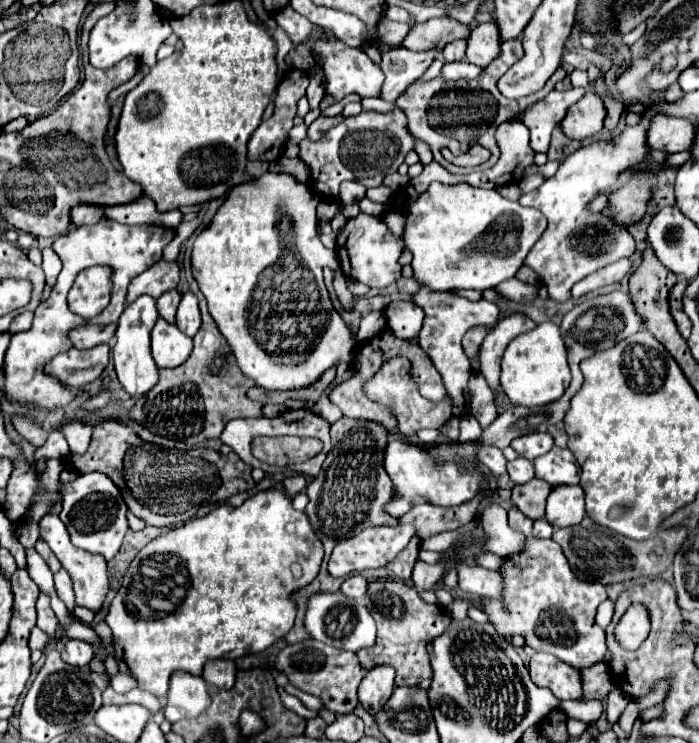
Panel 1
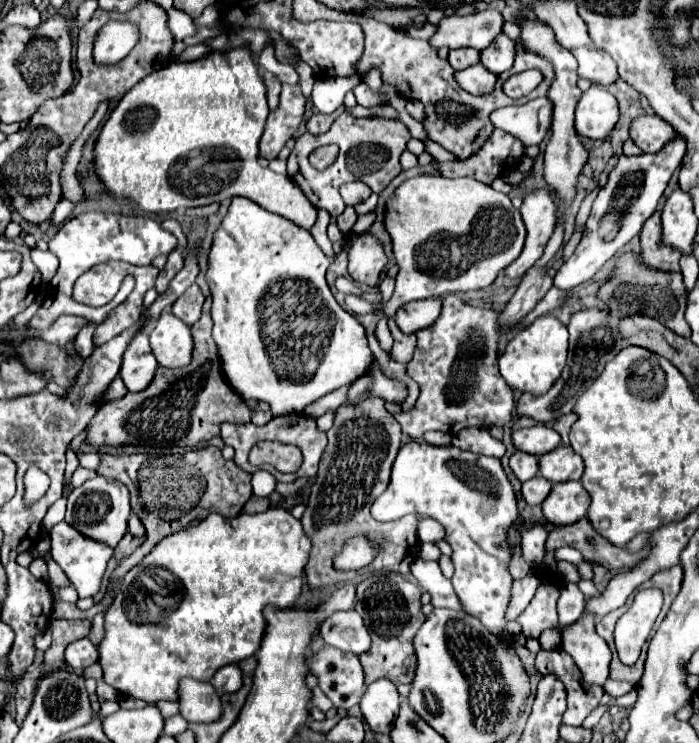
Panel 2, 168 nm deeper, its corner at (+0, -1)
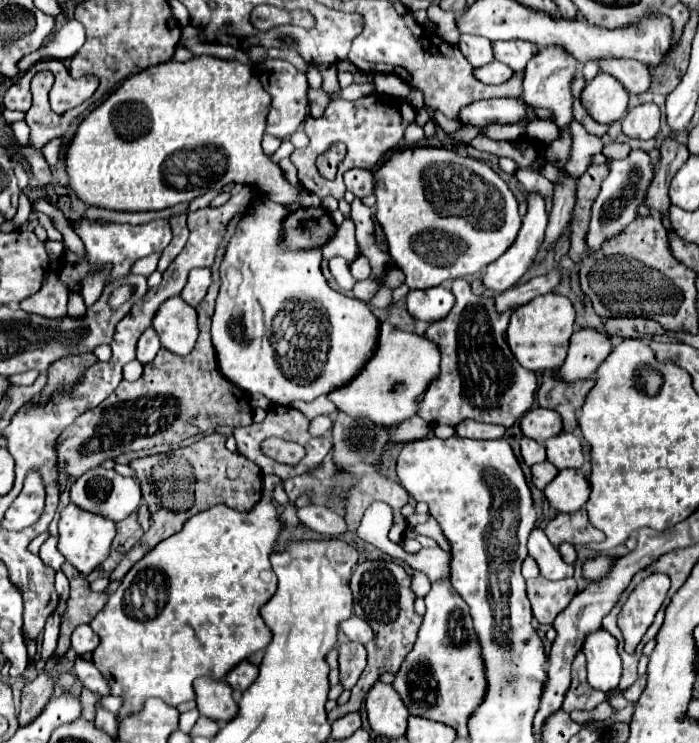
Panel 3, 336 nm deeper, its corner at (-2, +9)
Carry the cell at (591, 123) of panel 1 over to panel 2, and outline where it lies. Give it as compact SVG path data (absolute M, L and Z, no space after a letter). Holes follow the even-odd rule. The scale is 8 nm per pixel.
M590 86L588 92L582 94L576 106L576 132L590 140L602 140L610 134L618 120L618 104L616 98L600 88Z

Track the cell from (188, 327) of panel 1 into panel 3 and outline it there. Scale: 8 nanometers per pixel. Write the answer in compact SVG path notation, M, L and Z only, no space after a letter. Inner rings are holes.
M196 268L190 272L188 282L184 286L184 290L180 292L180 296L190 304L190 306L198 306L202 302L202 298L206 296L206 290L210 286L210 268Z

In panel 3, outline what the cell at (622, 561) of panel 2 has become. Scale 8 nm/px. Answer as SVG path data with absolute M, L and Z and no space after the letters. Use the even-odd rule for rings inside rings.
M578 510L574 514L558 514L554 520L548 522L546 536L552 540L554 546L558 546L560 542L590 544L604 540L604 534L600 534L600 530L596 530L588 522L588 514L584 514L584 510Z

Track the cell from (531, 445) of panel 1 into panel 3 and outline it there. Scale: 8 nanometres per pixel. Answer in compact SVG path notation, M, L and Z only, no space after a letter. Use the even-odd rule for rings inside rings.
M536 406L520 420L520 428L528 438L544 444L548 438L562 432L562 418L554 410Z

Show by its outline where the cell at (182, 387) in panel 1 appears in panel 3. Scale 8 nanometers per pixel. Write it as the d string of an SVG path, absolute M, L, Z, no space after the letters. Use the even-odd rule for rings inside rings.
M210 284L208 294L204 300L196 306L198 310L198 326L200 326L200 336L194 346L194 350L188 356L174 356L172 352L160 348L156 358L144 366L144 374L136 382L126 382L122 380L114 394L110 394L100 406L110 406L110 408L92 408L86 414L82 414L74 424L70 424L64 434L60 434L60 442L56 444L56 456L58 456L58 474L66 474L72 478L80 478L86 470L100 466L108 458L116 458L124 452L130 450L148 450L150 442L152 446L160 444L178 444L190 436L196 436L200 432L214 430L216 426L248 426L252 424L252 408L250 408L250 396L248 392L242 392L238 386L228 382L216 362L216 350L212 346L210 338L210 318L214 314L214 302L218 296L218 284Z

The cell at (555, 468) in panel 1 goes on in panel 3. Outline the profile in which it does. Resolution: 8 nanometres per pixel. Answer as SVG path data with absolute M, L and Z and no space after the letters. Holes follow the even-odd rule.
M562 432L546 442L546 456L558 468L582 468L584 466L584 452L582 442L572 432Z

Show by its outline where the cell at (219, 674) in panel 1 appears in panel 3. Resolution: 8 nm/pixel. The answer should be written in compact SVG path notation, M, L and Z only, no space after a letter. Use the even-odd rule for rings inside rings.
M240 662L234 670L232 670L232 674L228 674L226 676L226 682L234 688L234 690L238 690L238 692L244 692L254 680L256 680L256 676L258 676L258 666L254 666L254 664L250 664L250 662Z

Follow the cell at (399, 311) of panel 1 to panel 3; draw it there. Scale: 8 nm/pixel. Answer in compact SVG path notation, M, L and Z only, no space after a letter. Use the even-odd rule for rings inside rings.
M436 286L432 290L410 290L406 296L406 308L416 320L424 322L438 322L446 318L454 306L454 294L444 288Z

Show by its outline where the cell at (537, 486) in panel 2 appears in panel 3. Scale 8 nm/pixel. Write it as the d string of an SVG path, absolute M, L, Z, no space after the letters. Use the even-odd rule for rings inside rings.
M548 460L532 466L532 482L538 490L544 490L544 486L550 484L556 474L558 474L556 466L552 466L552 462L548 462Z

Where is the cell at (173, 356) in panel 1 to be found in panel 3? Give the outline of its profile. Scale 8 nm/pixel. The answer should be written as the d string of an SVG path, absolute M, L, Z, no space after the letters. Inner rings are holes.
M172 296L156 312L154 330L158 332L166 350L178 356L186 356L194 348L198 336L196 310L188 306L180 296Z

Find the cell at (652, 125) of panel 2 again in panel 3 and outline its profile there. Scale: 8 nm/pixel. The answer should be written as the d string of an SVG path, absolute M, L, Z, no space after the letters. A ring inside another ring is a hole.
M640 104L622 118L622 132L628 138L650 140L660 128L660 110L656 104Z

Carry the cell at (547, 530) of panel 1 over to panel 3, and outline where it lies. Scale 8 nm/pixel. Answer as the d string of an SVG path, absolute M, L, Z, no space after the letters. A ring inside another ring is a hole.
M534 528L528 538L528 552L538 562L540 574L548 580L562 580L574 576L574 566L566 564L556 546L548 540L542 528Z

